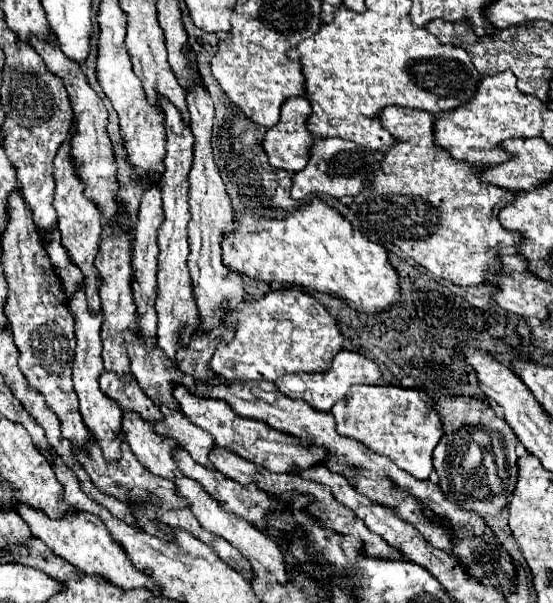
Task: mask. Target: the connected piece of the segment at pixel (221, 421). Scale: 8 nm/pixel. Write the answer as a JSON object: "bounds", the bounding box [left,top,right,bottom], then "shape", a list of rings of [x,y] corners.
{"bounds":[173,386,327,472],"shape":[[[175,386],[173,390],[175,400],[179,402],[181,412],[199,428],[207,430],[217,446],[223,446],[235,454],[239,454],[241,458],[247,458],[249,462],[255,462],[259,466],[265,466],[271,472],[293,472],[293,464],[297,464],[299,468],[309,468],[313,464],[319,464],[327,458],[325,450],[317,448],[317,446],[307,446],[303,444],[299,438],[287,436],[283,432],[277,432],[273,428],[269,428],[263,422],[257,420],[249,420],[249,418],[239,418],[231,406],[223,400],[211,400],[211,398],[199,398],[195,394],[191,394],[185,386]]]}

